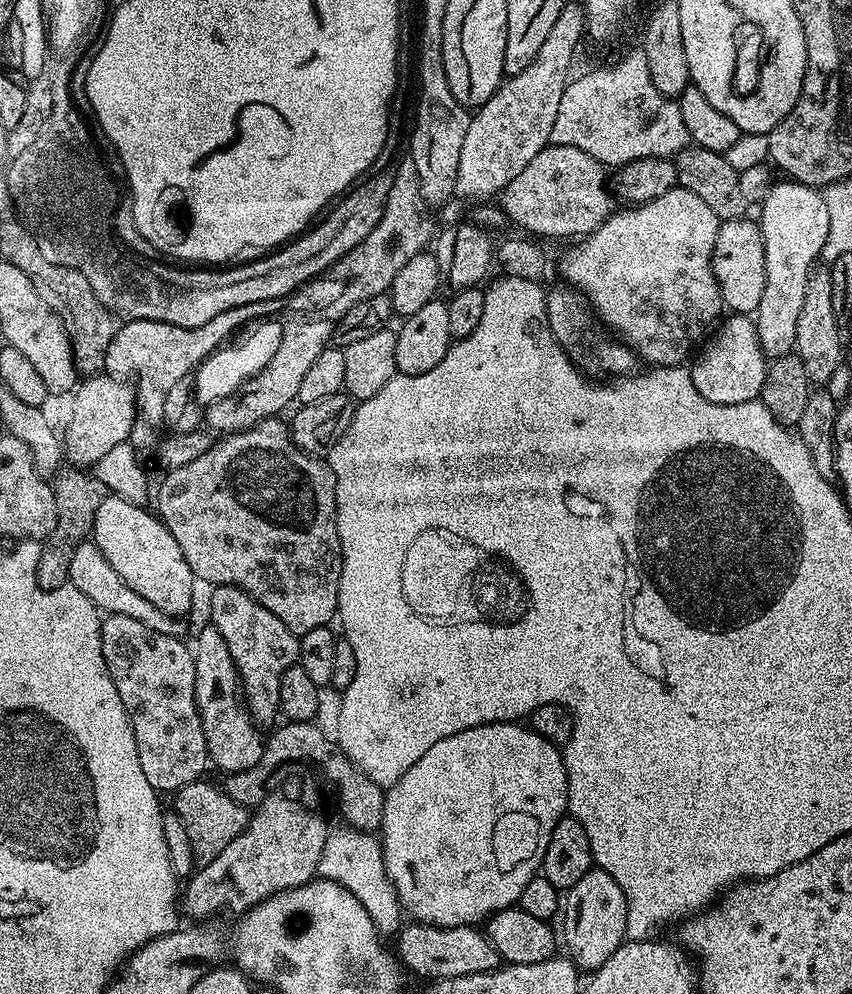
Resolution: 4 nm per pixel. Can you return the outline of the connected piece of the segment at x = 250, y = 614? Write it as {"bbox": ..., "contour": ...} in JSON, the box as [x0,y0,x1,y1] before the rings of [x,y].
{"bbox":[210,584,300,726],"contour":[[[218,584],[211,589],[212,616],[210,623],[222,634],[230,650],[230,658],[236,663],[236,673],[240,676],[240,690],[244,703],[257,725],[265,726],[272,719],[280,716],[280,699],[278,686],[282,686],[282,674],[298,663],[300,642],[298,637],[266,606],[262,606],[250,594],[246,594],[233,584]]]}

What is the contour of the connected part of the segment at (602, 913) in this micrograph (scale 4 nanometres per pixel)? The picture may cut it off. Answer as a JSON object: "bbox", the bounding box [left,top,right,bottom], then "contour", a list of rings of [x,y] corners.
{"bbox":[562,866,628,974],"contour":[[[595,866],[566,892],[562,900],[562,944],[568,947],[567,955],[577,969],[588,974],[595,972],[625,942],[627,909],[628,903],[626,894],[622,894],[622,886],[618,886],[618,882],[614,882],[606,870]]]}

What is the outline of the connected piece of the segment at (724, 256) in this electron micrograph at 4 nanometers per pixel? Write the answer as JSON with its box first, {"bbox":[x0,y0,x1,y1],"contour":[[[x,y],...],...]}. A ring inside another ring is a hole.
{"bbox":[714,219,766,314],"contour":[[[748,219],[723,221],[718,238],[714,238],[714,278],[723,307],[732,314],[755,313],[758,302],[762,302],[762,290],[766,290],[766,250],[762,242],[762,230],[755,219]]]}

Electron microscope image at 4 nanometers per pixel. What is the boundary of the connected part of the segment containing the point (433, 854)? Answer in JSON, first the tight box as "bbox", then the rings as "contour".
{"bbox":[379,722,568,928],"contour":[[[505,722],[503,724],[483,724],[474,726],[470,730],[462,730],[458,734],[450,734],[450,738],[442,738],[442,742],[434,742],[398,782],[384,794],[384,809],[380,823],[379,841],[384,852],[386,874],[400,900],[401,909],[408,912],[413,921],[421,924],[433,924],[436,928],[453,928],[454,926],[479,925],[487,921],[494,913],[504,908],[511,908],[519,901],[522,890],[526,890],[526,882],[530,882],[541,871],[543,856],[551,842],[552,831],[560,819],[568,812],[568,779],[564,765],[564,753],[557,745],[551,744],[546,738],[532,731],[531,727],[520,722]]]}

